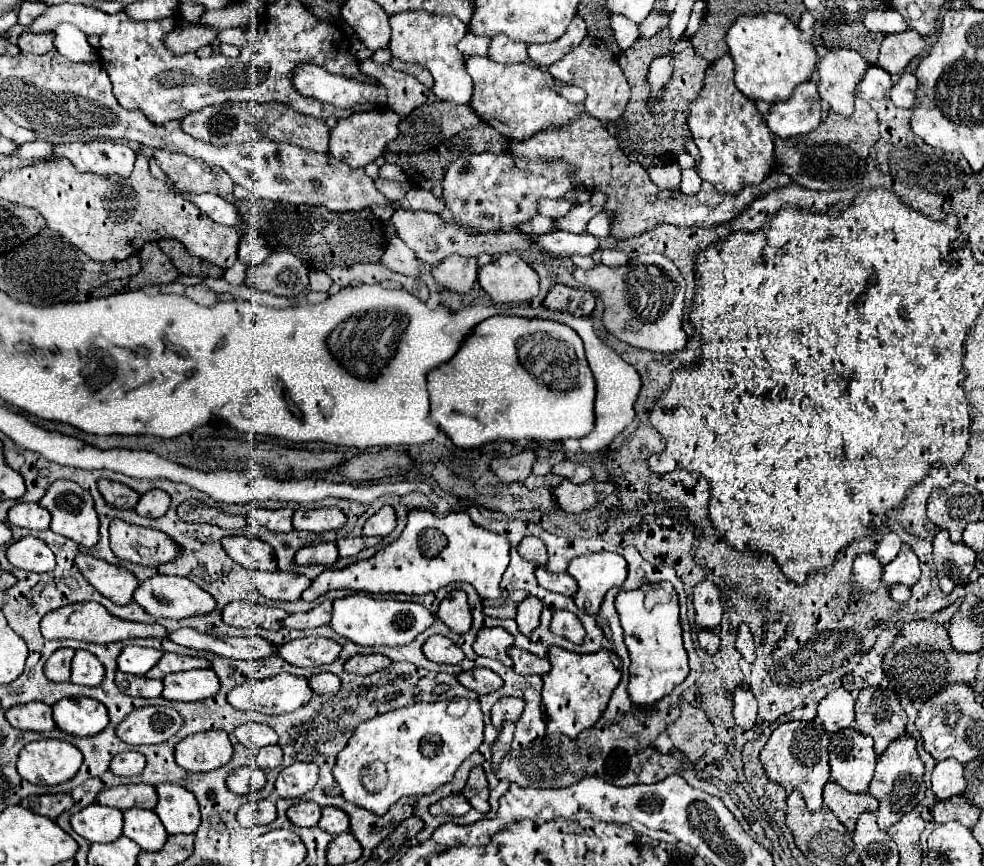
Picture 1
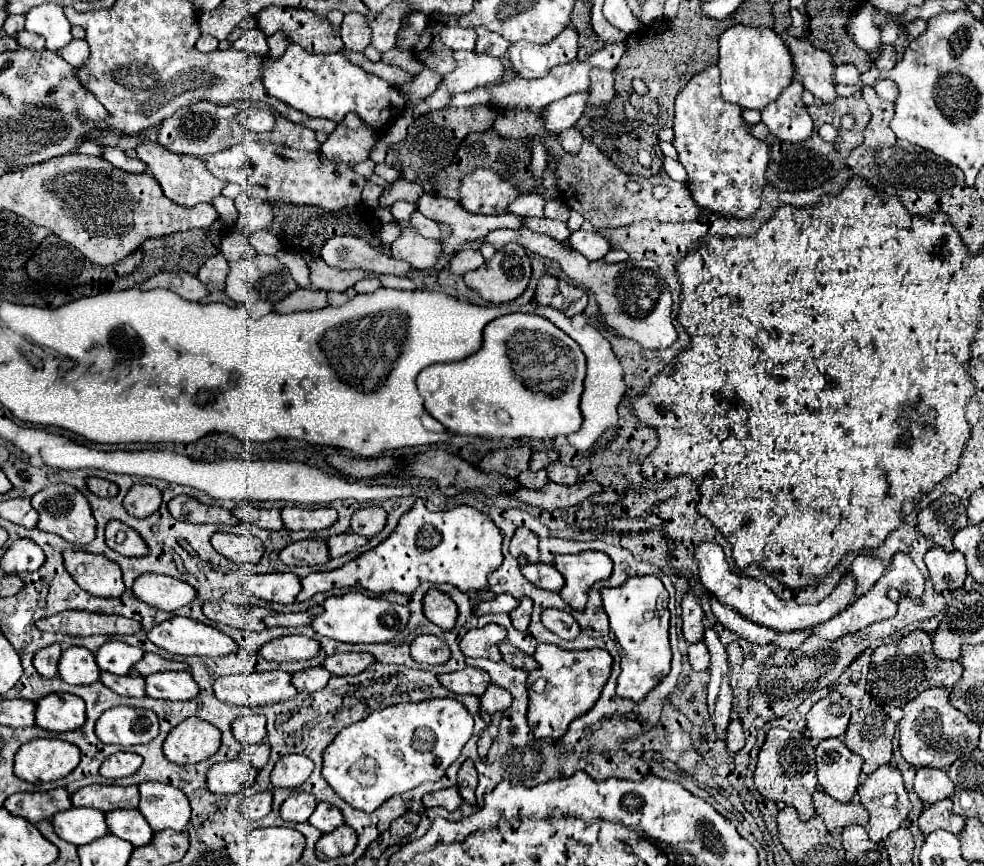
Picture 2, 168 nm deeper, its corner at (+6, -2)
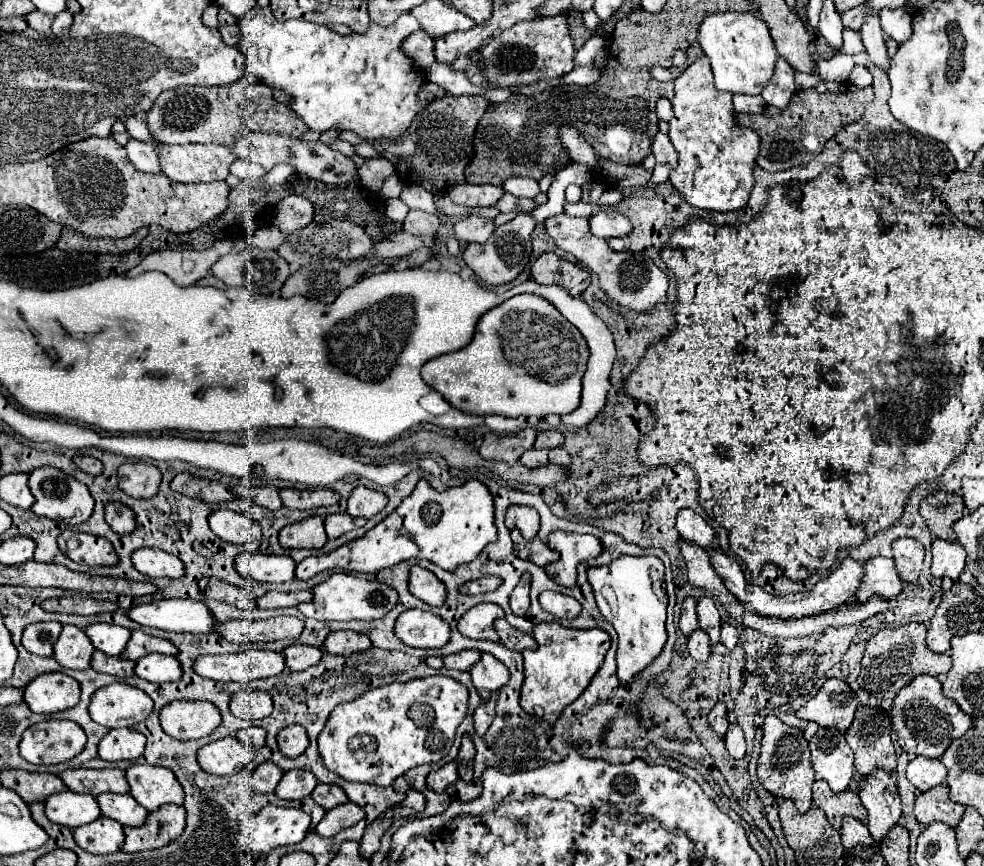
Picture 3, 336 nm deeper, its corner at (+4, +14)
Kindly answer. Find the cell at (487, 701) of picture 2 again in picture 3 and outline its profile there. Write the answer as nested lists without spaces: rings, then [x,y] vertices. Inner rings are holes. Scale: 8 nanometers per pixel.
[[[482,654],[480,660],[470,668],[470,676],[480,698],[488,700],[492,692],[500,690],[506,684],[506,680],[510,678],[510,672],[492,654]]]

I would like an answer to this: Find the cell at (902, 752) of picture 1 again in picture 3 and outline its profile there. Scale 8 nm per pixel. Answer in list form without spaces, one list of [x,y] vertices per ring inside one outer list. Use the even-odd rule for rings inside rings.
[[[876,770],[864,780],[864,788],[858,796],[868,810],[868,830],[872,838],[880,842],[888,834],[888,830],[900,820],[902,814],[896,780],[894,776]]]

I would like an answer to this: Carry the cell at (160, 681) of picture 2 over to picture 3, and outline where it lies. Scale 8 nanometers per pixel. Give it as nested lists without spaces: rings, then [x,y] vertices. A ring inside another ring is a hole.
[[[154,652],[154,654],[146,654],[140,660],[136,660],[134,674],[148,682],[174,682],[182,676],[182,668],[176,656]]]

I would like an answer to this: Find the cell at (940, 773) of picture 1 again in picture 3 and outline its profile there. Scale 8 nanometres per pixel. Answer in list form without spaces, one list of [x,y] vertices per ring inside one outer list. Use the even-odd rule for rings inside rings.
[[[924,756],[914,758],[906,768],[906,778],[918,790],[930,790],[946,780],[946,766],[940,760],[926,760]]]

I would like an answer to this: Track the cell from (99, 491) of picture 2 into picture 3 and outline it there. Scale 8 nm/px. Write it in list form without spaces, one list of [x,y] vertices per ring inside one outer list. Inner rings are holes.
[[[74,456],[74,464],[76,464],[82,472],[92,474],[92,476],[102,474],[102,468],[104,468],[102,462],[96,460],[96,458],[92,458],[92,456]]]

